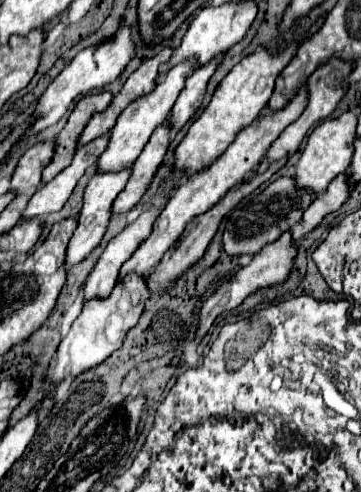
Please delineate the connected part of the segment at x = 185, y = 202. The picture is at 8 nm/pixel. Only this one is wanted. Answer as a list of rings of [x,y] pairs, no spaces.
[[[306,86],[300,88],[298,96],[292,98],[292,102],[282,110],[282,112],[266,112],[262,110],[262,114],[250,124],[246,126],[246,130],[242,130],[238,134],[238,138],[234,140],[232,146],[228,146],[226,154],[222,154],[210,168],[194,174],[194,178],[188,178],[186,182],[182,182],[182,186],[178,186],[178,190],[172,190],[170,198],[168,198],[168,204],[164,206],[164,210],[160,212],[160,216],[156,218],[154,226],[152,226],[152,234],[140,242],[140,246],[134,250],[134,254],[122,264],[122,270],[120,270],[120,276],[118,276],[118,282],[124,280],[128,274],[138,274],[142,278],[146,278],[150,274],[150,270],[162,260],[162,256],[178,244],[184,228],[188,226],[190,220],[194,220],[196,216],[204,214],[206,210],[210,210],[214,204],[220,202],[222,196],[226,196],[228,190],[232,190],[234,186],[238,186],[238,182],[244,180],[244,176],[248,176],[262,160],[262,156],[266,154],[266,150],[270,148],[270,144],[280,136],[280,132],[290,124],[294,122],[294,118],[298,118],[298,114],[302,114],[306,106]]]

